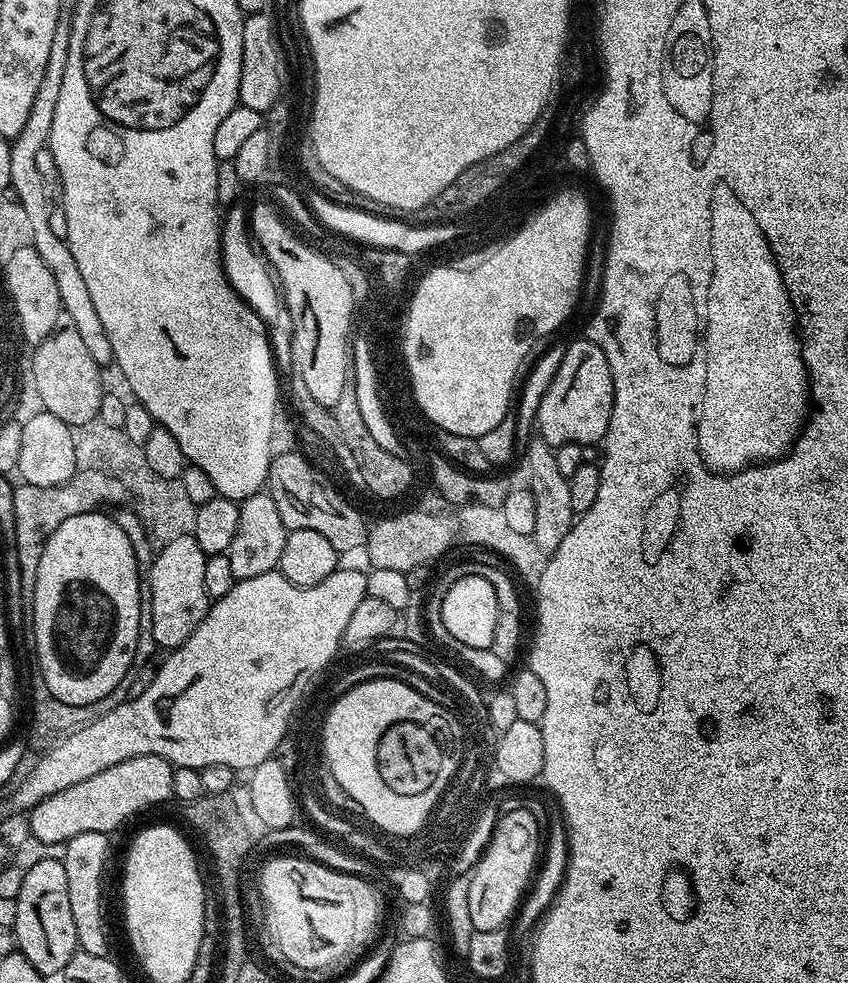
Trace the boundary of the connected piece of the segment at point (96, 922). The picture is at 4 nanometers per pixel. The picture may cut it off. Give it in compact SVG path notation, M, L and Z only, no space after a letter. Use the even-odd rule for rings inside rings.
M107 832L78 834L63 845L62 859L66 870L66 886L70 886L70 910L74 914L74 930L78 930L78 945L90 954L109 955L108 924L104 921L104 867L108 864Z

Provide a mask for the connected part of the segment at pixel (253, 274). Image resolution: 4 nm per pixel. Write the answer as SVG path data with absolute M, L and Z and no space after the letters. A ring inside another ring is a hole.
M229 207L222 220L220 250L224 258L224 270L228 274L232 289L259 314L265 325L269 326L277 321L278 312L282 307L282 296L278 291L278 284L274 279L272 269L268 267L267 260L258 251L253 241L249 209L240 207Z

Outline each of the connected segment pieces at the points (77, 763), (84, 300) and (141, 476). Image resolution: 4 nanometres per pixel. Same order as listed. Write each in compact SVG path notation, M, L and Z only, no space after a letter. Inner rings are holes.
M337 567L336 572L330 574L330 578L318 582L318 586L310 586L309 588L294 586L294 582L290 582L279 570L258 574L258 578L236 581L236 585L232 587L230 594L226 594L221 600L215 601L209 607L206 618L202 618L202 622L196 627L194 634L190 634L190 638L186 638L186 642L182 642L182 646L171 649L165 655L168 657L161 662L160 669L153 674L152 681L148 685L145 686L144 684L131 699L115 707L110 714L103 715L93 724L83 727L82 730L71 735L70 738L66 738L64 742L58 743L58 746L54 746L53 749L43 753L37 759L40 761L29 770L28 777L20 784L20 804L22 806L20 808L31 810L38 802L50 798L50 794L58 794L58 790L66 790L66 786L78 786L78 782L86 782L86 778L94 778L94 774L102 774L102 770L110 770L110 766L118 766L118 762L126 762L130 758L138 758L139 756L160 756L176 768L201 769L206 766L221 764L237 770L251 770L258 767L262 762L273 759L276 755L278 742L282 739L280 734L283 732L284 722L287 719L289 708L292 708L293 700L296 700L296 696L299 696L300 688L304 686L308 676L312 675L312 672L317 668L320 668L320 665L324 664L328 656L332 654L336 639L340 637L342 630L346 630L346 622L350 622L350 616L354 614L358 602L362 602L362 598L368 595L367 575L363 571L360 573L356 568L344 567Z
M53 54L46 66L42 86L38 86L38 98L34 98L34 106L30 106L30 118L26 118L26 126L22 126L20 135L15 137L10 144L10 178L12 180L10 186L13 191L16 190L15 199L19 201L23 210L26 210L27 217L30 218L33 230L31 247L35 248L38 258L42 258L42 262L46 262L50 274L54 274L54 282L58 285L60 306L67 323L72 324L74 330L78 330L78 334L82 337L82 343L86 345L86 351L90 353L90 358L94 358L94 362L98 365L107 366L107 364L113 363L110 338L106 338L106 330L102 326L101 320L98 319L98 310L94 310L94 302L90 298L90 289L87 288L86 281L83 280L82 274L78 270L78 262L74 262L74 254L70 254L67 239L58 231L57 225L56 228L52 225L52 196L48 193L48 180L44 177L43 170L40 169L40 155L45 155L50 138L50 126L54 126L54 109L58 106L58 94L62 90L63 73L64 56Z
M97 418L79 425L73 431L72 437L77 469L81 472L102 470L102 474L110 474L110 478L118 478L118 482L126 486L134 504L136 500L135 511L153 541L167 542L174 538L192 535L197 504L190 502L190 497L187 496L186 490L182 490L179 480L158 478L158 474L150 470L143 447L130 442L123 428L106 426L106 422Z

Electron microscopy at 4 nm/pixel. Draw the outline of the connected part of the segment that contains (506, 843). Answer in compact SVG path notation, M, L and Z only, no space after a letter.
M512 812L504 824L496 825L500 832L492 832L488 840L488 856L484 856L484 864L476 868L476 880L472 880L472 920L476 920L480 928L496 928L508 912L518 912L537 871L536 855L542 847L542 841L536 836L539 824L532 824L528 812Z

